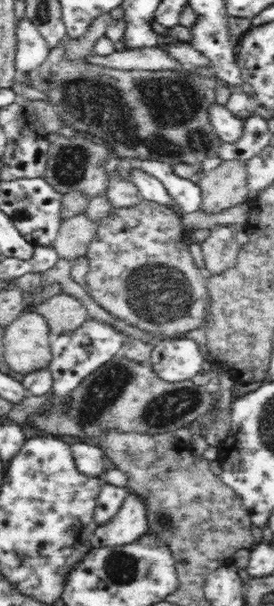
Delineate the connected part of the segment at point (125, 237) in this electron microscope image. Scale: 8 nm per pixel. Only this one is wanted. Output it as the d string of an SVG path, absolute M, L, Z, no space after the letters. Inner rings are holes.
M143 200L132 208L114 209L99 224L97 238L85 253L89 260L85 288L94 301L122 322L152 335L174 337L202 328L209 307L206 276L194 265L184 220L166 206Z

